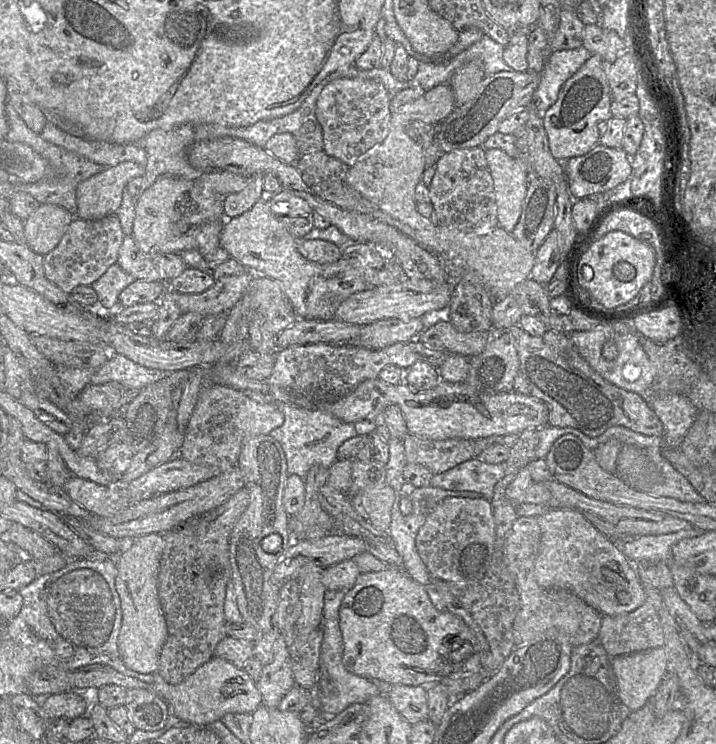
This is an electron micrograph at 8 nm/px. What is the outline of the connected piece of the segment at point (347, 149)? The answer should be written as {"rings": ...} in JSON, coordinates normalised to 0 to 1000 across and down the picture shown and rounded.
{"rings":[[[469,105],[457,110],[441,136],[440,156],[451,177],[451,203],[486,224],[500,218],[504,210],[522,196],[532,194],[542,181],[546,128],[536,116],[518,106]]]}

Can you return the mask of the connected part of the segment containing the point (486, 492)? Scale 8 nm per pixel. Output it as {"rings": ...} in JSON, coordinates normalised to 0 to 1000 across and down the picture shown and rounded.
{"rings":[[[659,616],[620,634],[608,636],[598,652],[622,660],[658,660],[686,672],[691,652],[709,637],[707,618],[683,624]]]}

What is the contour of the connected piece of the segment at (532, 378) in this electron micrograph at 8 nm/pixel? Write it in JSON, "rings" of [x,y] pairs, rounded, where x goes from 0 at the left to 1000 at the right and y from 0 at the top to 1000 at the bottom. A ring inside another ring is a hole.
{"rings":[[[721,435],[711,441],[723,473],[723,500],[718,511],[718,524],[754,538],[765,550],[765,571],[800,575],[821,587],[834,587],[846,577],[869,573],[898,585],[926,583],[926,573],[908,548],[905,528],[890,530],[865,522],[839,507],[806,473],[793,449],[765,444],[754,452],[733,448]]]}

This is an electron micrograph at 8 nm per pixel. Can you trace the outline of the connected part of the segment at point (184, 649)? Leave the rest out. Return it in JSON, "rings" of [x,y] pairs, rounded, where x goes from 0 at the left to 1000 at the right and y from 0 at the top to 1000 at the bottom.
{"rings":[[[342,656],[303,683],[267,695],[250,708],[229,716],[229,737],[221,769],[221,798],[229,823],[233,856],[225,871],[219,905],[233,918],[247,921],[299,883],[303,866],[316,856],[313,808],[317,793],[320,723],[337,691],[348,679]]]}

